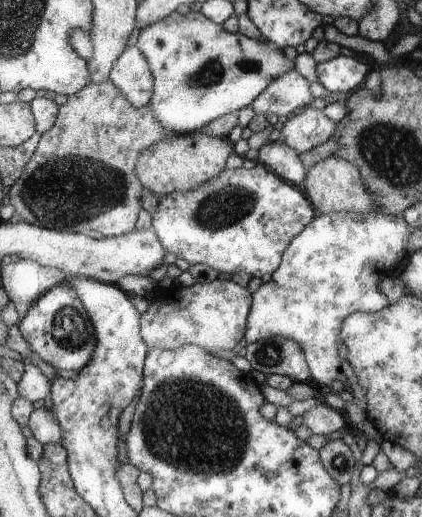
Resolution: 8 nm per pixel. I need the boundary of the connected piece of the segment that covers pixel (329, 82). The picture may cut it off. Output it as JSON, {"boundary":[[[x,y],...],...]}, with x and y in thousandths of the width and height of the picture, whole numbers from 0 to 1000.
{"boundary":[[[803,106],[799,112],[751,126],[756,159],[787,180],[832,184],[860,168],[870,143],[879,139],[874,124],[855,114]]]}

